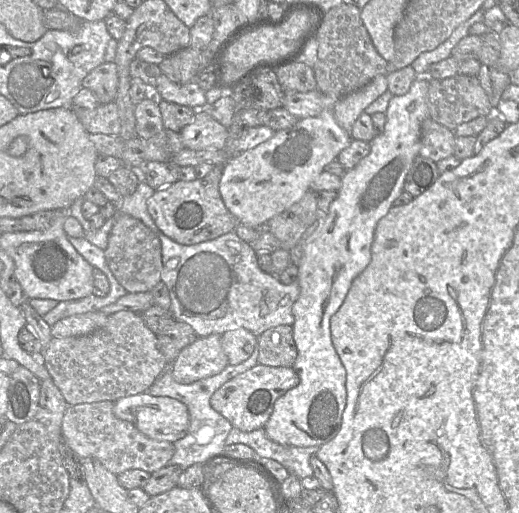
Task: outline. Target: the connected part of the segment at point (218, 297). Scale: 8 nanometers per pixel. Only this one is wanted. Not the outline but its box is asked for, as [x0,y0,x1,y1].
[69,182,300,337]

